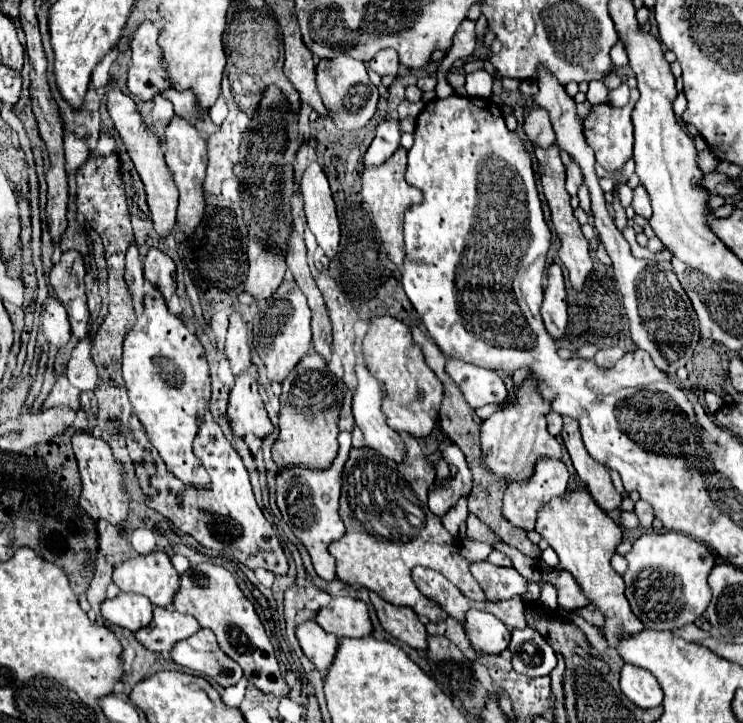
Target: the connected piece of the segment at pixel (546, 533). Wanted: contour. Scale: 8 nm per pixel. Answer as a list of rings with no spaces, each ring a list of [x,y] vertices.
[[[574,489],[570,499],[552,499],[540,509],[536,531],[550,543],[560,559],[560,567],[576,579],[584,597],[600,609],[604,615],[602,631],[610,647],[618,647],[620,639],[644,631],[640,619],[632,613],[628,599],[624,597],[624,579],[610,567],[610,557],[614,555],[616,545],[622,541],[622,529],[614,523],[598,505],[590,499],[590,493],[584,489]]]

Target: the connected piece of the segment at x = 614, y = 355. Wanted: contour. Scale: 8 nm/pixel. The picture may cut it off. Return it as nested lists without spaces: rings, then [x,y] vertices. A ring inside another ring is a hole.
[[[608,347],[608,349],[600,349],[600,351],[596,353],[596,361],[598,361],[602,367],[610,369],[610,367],[614,367],[614,363],[616,363],[618,359],[622,359],[622,355],[624,354],[624,351],[619,347]]]

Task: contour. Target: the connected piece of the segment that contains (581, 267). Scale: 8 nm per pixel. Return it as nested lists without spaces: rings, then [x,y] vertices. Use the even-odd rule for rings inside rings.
[[[556,145],[536,147],[536,159],[538,159],[538,169],[540,169],[540,181],[542,181],[542,187],[544,187],[544,197],[546,197],[548,205],[550,205],[552,225],[554,225],[554,229],[558,233],[558,239],[560,239],[560,259],[562,259],[562,263],[568,269],[570,283],[574,285],[576,291],[580,291],[582,285],[584,285],[584,279],[592,271],[592,259],[590,259],[590,253],[588,253],[588,241],[584,239],[580,223],[576,221],[574,211],[570,207],[570,195],[564,189],[566,169],[564,169],[562,159],[560,159],[560,149]]]

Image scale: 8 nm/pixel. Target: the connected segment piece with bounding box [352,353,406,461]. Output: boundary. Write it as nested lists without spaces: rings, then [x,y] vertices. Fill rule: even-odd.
[[[356,353],[356,377],[358,377],[358,387],[356,387],[356,393],[354,393],[354,401],[352,401],[352,413],[354,413],[354,419],[356,419],[356,425],[362,429],[364,433],[364,441],[368,447],[376,449],[378,453],[382,453],[384,457],[392,459],[392,461],[402,461],[406,451],[404,451],[404,445],[402,445],[402,439],[400,435],[386,425],[386,417],[382,413],[382,389],[380,389],[380,383],[378,379],[374,379],[368,371],[368,367],[364,365],[364,357],[362,353]]]

